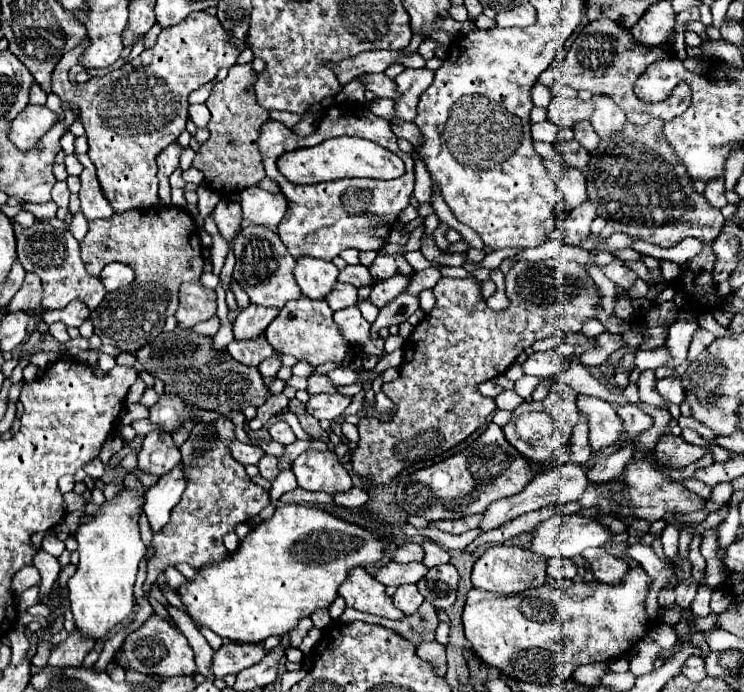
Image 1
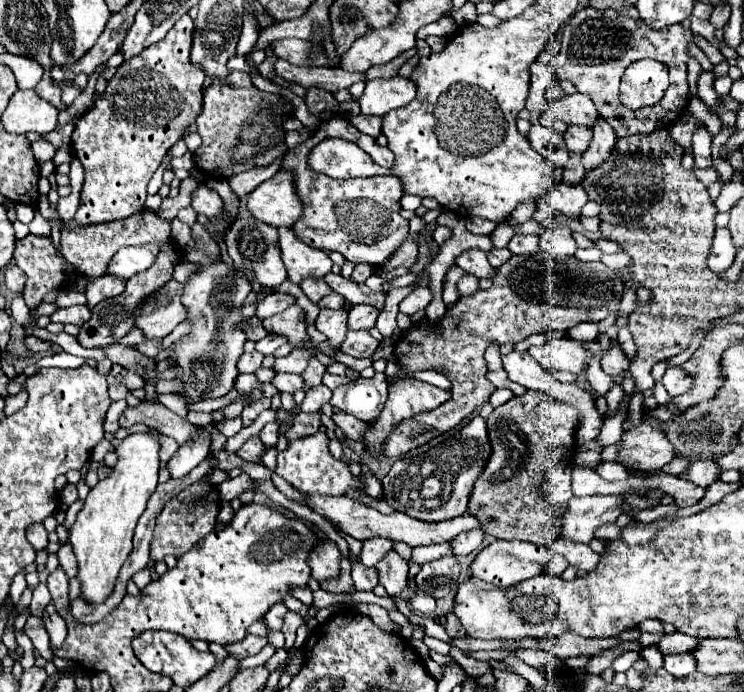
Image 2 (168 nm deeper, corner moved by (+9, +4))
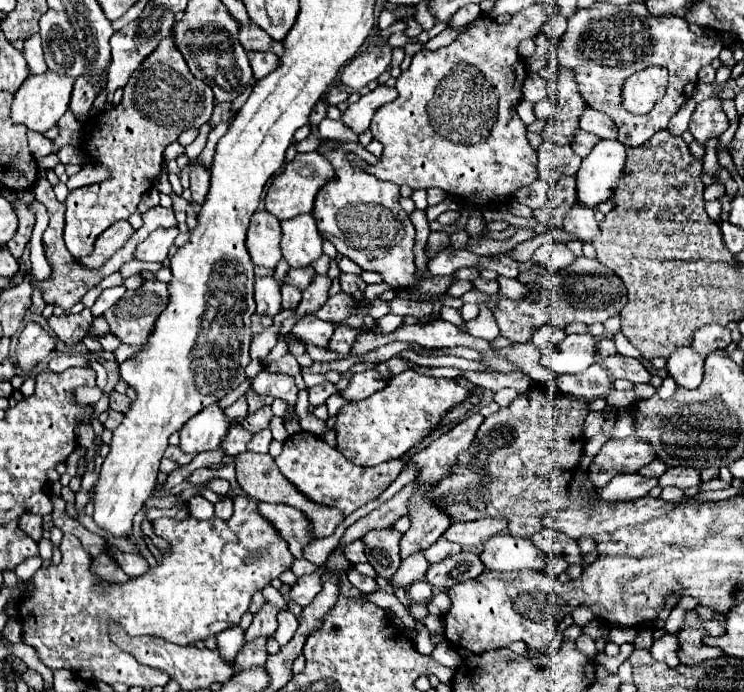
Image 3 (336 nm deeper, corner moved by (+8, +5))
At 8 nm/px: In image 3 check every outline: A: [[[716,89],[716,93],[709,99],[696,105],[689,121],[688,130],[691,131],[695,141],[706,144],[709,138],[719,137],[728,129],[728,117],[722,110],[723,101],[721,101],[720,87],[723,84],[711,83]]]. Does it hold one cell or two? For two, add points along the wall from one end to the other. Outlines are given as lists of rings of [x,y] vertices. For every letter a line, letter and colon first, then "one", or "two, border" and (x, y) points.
A: one

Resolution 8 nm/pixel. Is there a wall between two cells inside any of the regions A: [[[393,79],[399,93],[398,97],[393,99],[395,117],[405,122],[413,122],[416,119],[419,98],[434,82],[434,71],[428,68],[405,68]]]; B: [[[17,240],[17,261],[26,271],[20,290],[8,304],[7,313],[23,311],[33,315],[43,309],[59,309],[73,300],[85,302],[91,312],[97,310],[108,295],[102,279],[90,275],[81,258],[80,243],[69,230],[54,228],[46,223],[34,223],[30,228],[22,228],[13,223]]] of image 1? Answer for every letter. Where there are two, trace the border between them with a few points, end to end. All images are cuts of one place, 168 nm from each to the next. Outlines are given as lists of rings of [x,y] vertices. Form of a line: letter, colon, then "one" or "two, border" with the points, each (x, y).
A: one
B: two, border (26, 272), (32, 272), (39, 278), (42, 287), (40, 301), (42, 309)

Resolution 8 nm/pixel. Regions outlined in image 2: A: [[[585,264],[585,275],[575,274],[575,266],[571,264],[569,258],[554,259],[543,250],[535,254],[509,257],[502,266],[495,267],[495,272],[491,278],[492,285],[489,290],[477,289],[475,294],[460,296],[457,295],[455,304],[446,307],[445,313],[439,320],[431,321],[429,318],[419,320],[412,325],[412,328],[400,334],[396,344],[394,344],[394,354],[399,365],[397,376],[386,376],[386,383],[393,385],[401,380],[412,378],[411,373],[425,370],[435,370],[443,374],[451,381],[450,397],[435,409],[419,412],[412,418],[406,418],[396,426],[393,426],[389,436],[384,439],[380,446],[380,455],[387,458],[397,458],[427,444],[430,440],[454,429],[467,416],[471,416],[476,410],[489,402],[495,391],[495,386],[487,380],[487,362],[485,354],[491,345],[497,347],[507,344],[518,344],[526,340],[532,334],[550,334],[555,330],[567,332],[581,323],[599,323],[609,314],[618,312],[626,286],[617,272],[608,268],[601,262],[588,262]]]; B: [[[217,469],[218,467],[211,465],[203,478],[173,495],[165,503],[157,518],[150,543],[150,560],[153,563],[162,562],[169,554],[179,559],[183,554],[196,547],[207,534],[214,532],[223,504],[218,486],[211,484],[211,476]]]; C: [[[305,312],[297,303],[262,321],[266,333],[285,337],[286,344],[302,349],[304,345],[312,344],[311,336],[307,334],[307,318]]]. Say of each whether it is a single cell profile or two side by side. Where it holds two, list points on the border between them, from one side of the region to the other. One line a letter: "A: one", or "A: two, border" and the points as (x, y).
A: one
B: one
C: one

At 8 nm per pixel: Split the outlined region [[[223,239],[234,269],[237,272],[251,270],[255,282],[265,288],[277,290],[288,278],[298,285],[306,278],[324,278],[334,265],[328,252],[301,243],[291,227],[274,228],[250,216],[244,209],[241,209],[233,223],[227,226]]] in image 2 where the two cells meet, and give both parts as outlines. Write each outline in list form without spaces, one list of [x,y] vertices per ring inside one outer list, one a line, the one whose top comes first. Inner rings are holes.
[[[241,209],[233,223],[227,226],[223,239],[227,245],[228,255],[235,266],[234,269],[237,272],[251,270],[255,282],[259,282],[261,287],[277,290],[288,279],[285,265],[281,259],[278,228],[260,222]]]
[[[279,227],[281,259],[291,282],[301,285],[306,278],[320,279],[331,272],[333,261],[328,252],[301,243],[291,227]]]

